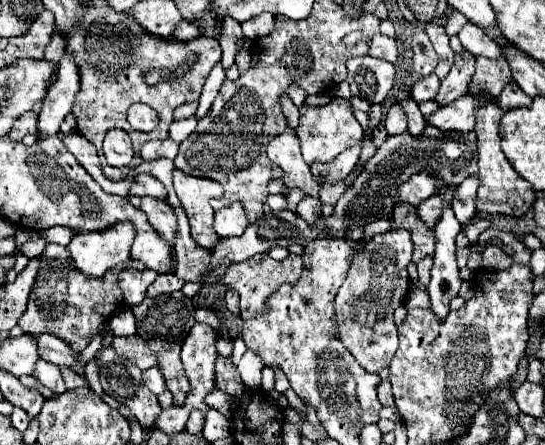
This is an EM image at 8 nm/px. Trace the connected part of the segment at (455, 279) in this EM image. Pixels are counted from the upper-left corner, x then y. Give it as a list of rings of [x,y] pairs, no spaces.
[[[449,204],[443,206],[439,222],[433,226],[435,234],[435,252],[433,252],[433,268],[431,268],[431,282],[427,286],[431,298],[431,310],[445,318],[449,314],[449,300],[457,296],[461,288],[459,268],[455,262],[455,236],[459,234],[461,224],[457,222]]]

